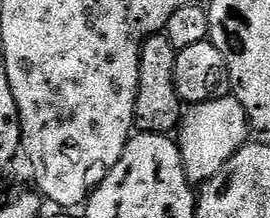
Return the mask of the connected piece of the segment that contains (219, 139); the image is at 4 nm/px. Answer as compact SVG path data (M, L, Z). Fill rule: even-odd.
M233 96L213 98L190 106L183 113L176 130L178 150L182 154L182 162L186 165L187 178L191 180L209 178L248 140L246 130L248 131L246 113Z

